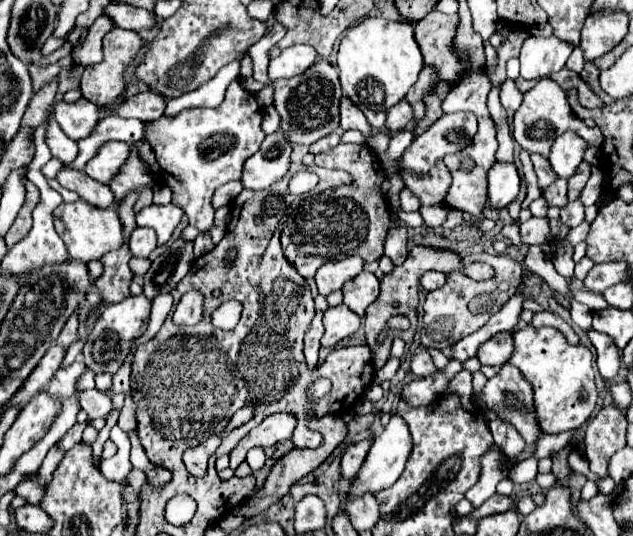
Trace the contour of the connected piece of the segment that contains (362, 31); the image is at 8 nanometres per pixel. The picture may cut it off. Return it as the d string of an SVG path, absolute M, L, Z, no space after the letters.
M368 17L346 31L338 47L338 73L346 97L368 117L374 131L384 131L386 111L416 83L424 61L414 39L414 27L404 21Z

